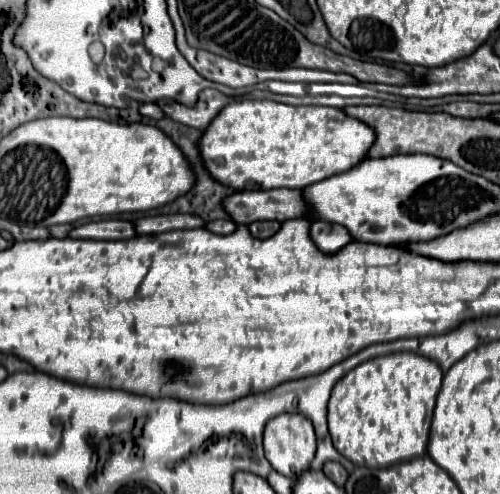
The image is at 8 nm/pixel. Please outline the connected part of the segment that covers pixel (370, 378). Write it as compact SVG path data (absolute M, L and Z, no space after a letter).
M413 352L371 358L333 388L327 404L327 424L333 446L357 466L387 468L423 456L443 372L435 362Z

